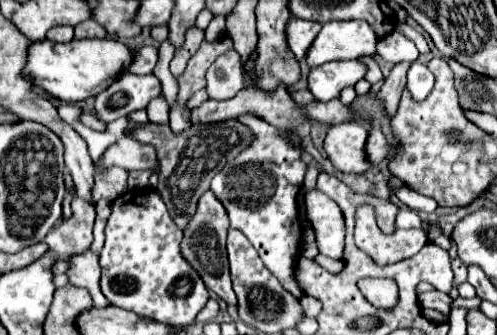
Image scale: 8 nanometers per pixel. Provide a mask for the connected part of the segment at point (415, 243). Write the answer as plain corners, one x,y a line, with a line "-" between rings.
362,204
356,210
354,240
376,264
392,264
418,254
424,244
424,234
422,230
402,230
384,236
376,222
374,208

